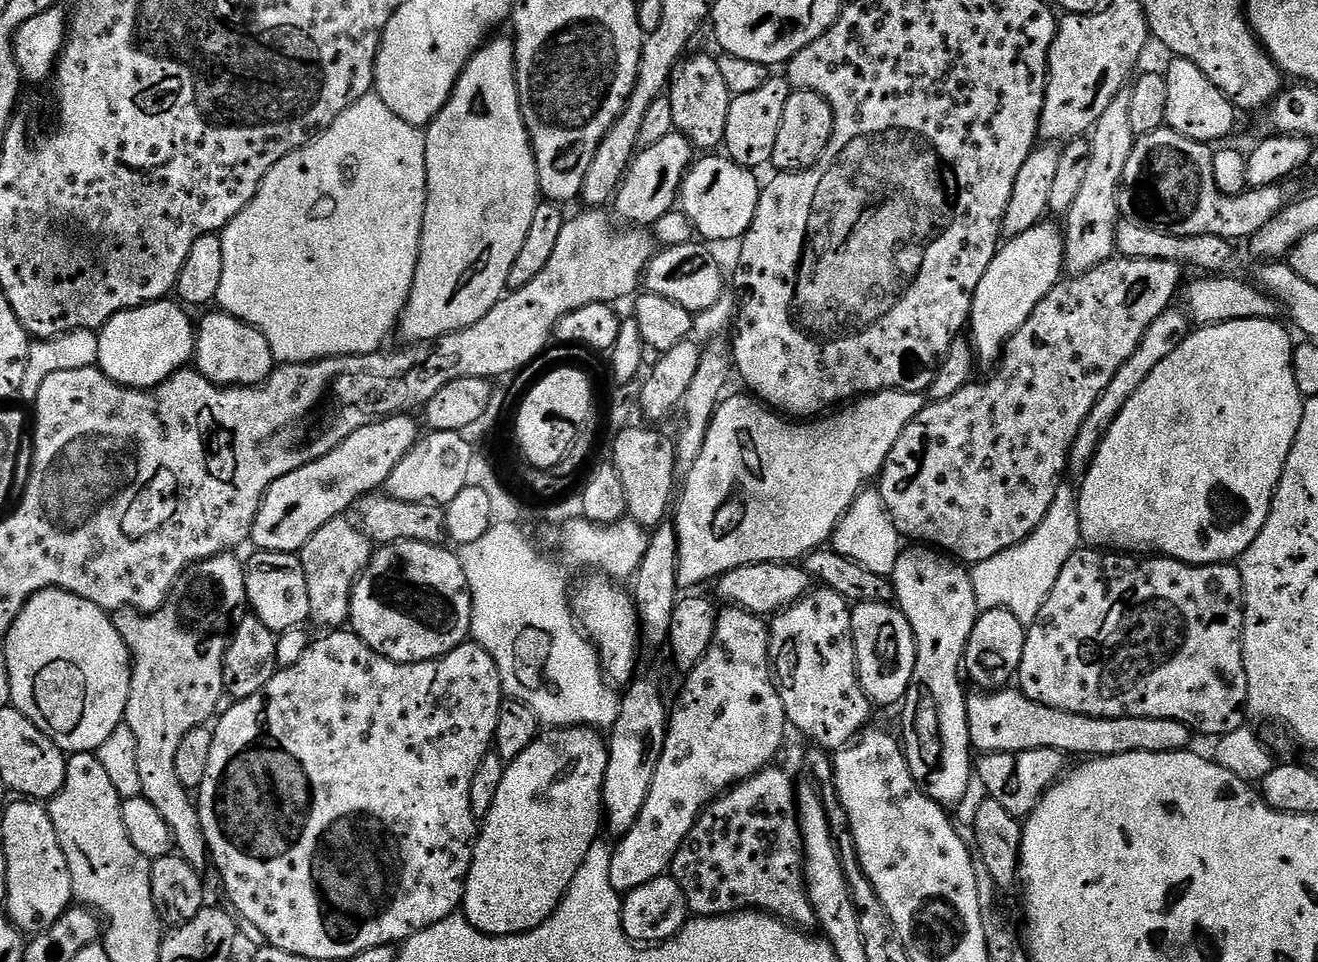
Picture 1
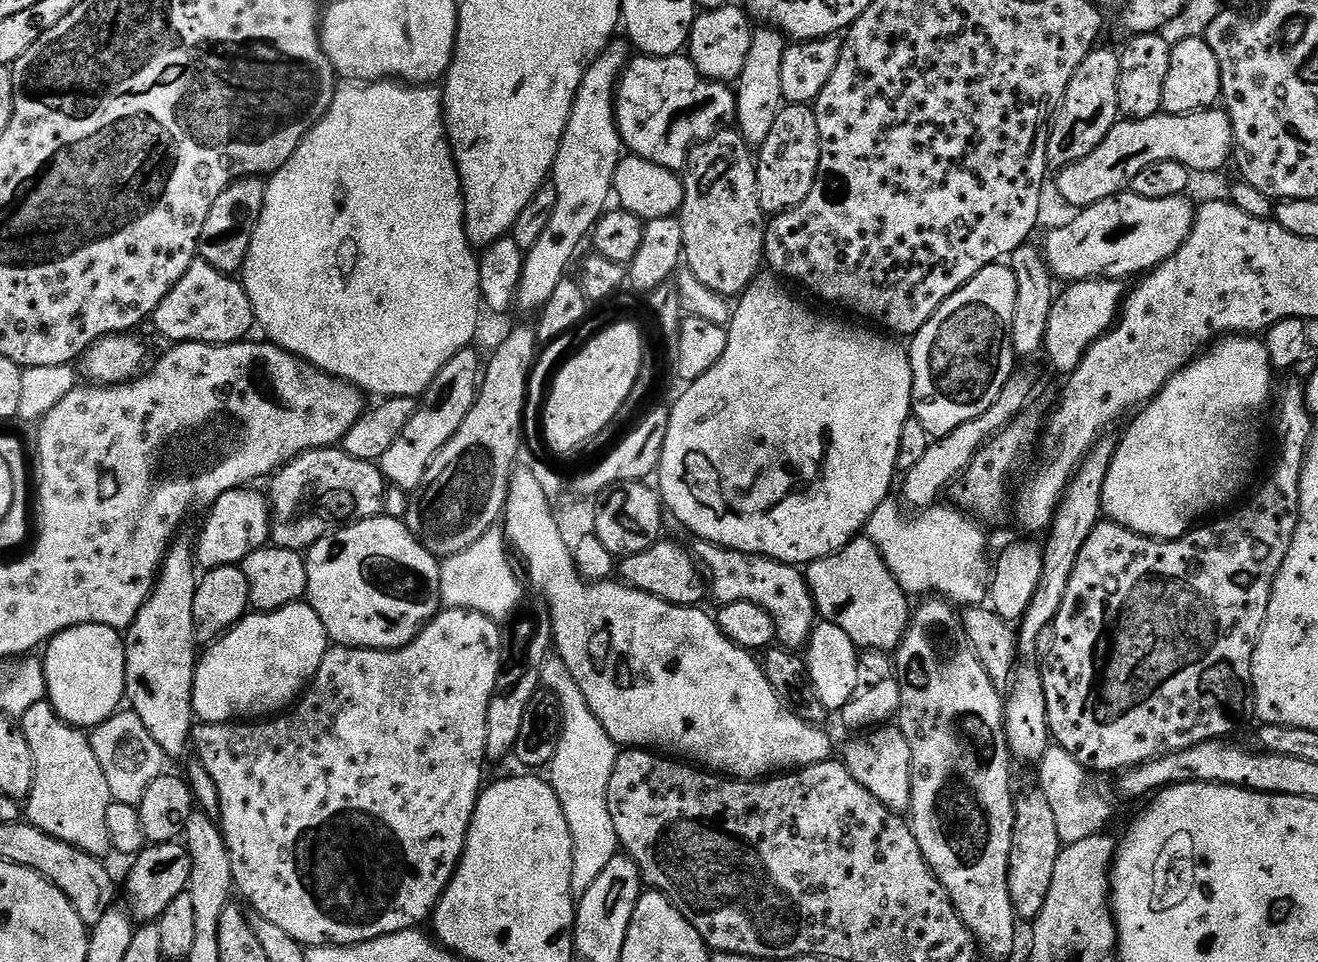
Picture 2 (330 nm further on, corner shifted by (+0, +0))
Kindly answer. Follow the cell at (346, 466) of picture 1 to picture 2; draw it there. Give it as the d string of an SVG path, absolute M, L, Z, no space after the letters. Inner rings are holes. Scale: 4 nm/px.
M251 487L235 488L218 498L207 509L200 541L194 544L194 555L201 569L217 568L227 564L243 565L254 550L265 547L270 540L270 504L260 492Z

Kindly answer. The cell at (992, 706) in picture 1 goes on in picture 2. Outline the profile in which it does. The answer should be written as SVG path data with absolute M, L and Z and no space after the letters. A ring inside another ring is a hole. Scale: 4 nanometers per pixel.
M861 534L842 550L807 565L806 583L819 619L841 628L857 649L892 654L900 647L910 619L910 597L898 586L878 554L878 546L867 535Z

